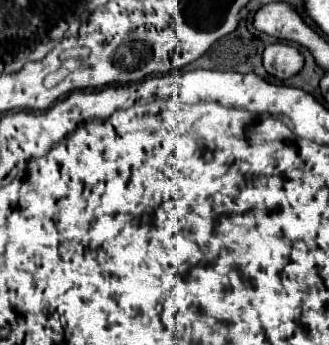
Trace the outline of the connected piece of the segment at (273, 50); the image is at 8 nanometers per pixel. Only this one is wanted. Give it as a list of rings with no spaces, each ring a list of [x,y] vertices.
[[[273,43],[267,45],[263,51],[263,67],[267,69],[269,75],[285,81],[301,71],[303,55],[293,45]]]

